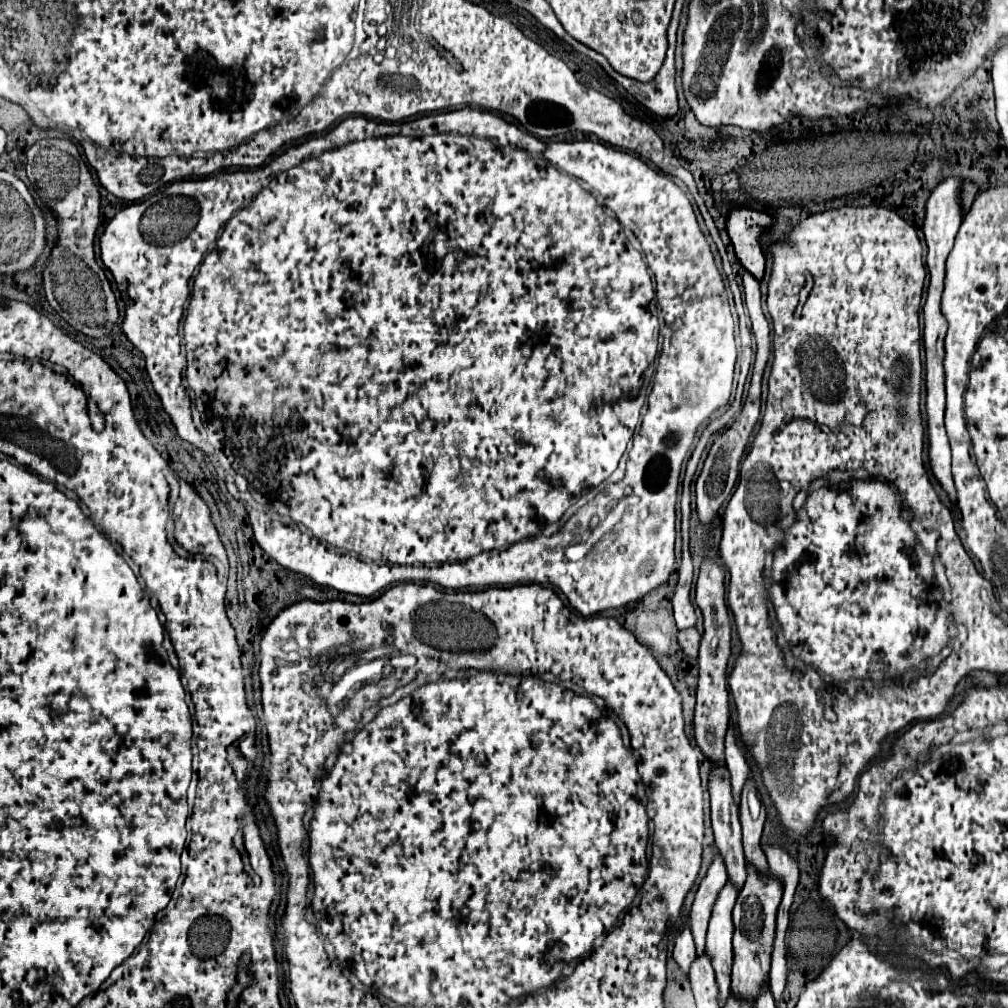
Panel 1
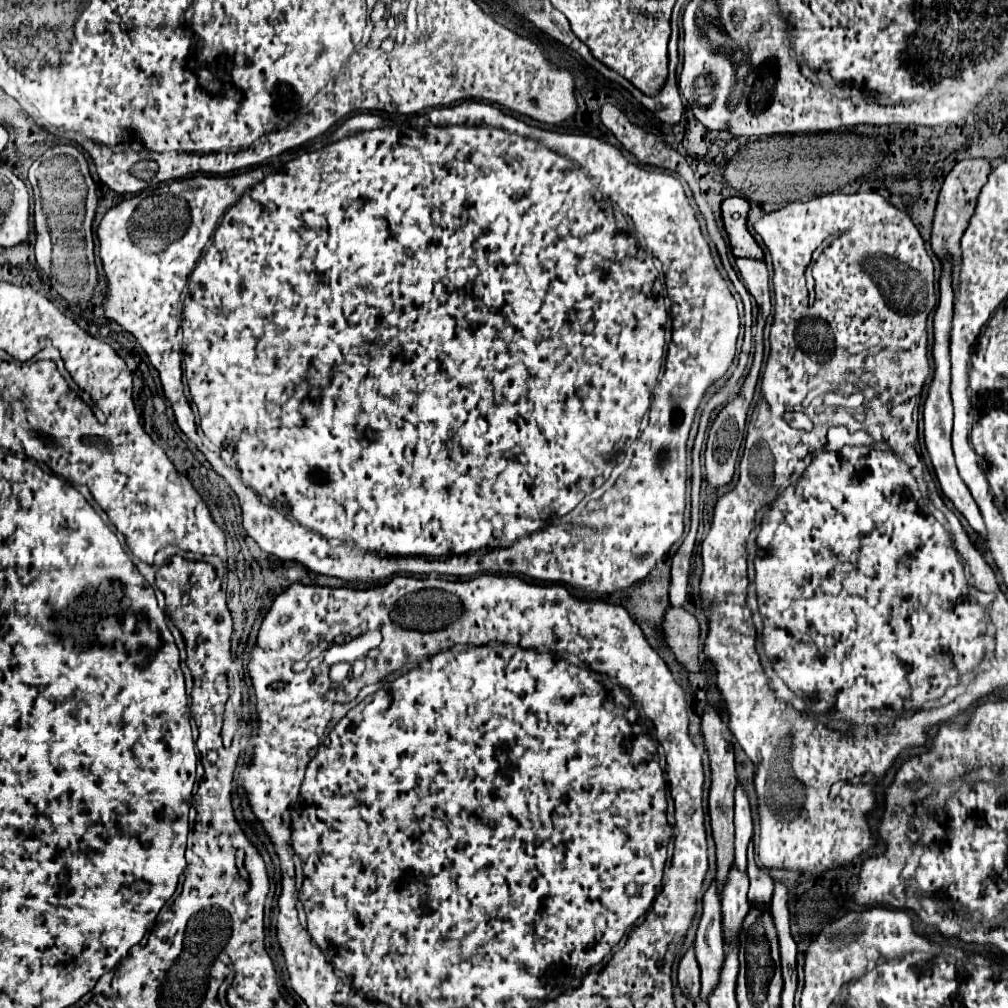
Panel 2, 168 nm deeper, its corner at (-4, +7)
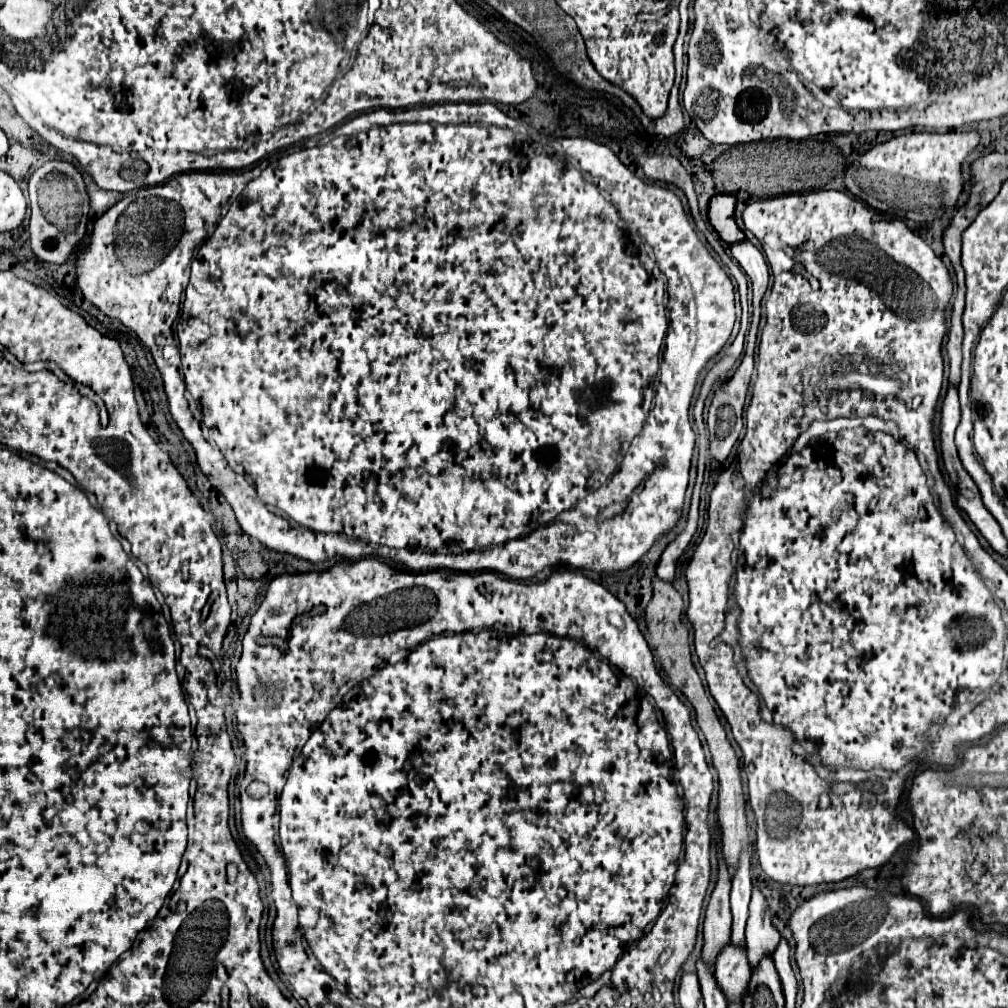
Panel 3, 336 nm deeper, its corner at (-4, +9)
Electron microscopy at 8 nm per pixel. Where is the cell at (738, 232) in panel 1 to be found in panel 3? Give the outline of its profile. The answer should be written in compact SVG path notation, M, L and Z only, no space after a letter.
M717 194L709 202L709 222L727 244L745 240L743 230L735 222L735 204L737 198L733 194Z

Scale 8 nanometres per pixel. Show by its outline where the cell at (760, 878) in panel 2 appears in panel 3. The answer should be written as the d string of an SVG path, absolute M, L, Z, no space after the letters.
M753 886L749 918L745 926L745 942L747 942L747 956L751 968L757 968L763 954L773 954L779 938L781 934L773 924L767 898L761 894L757 886Z

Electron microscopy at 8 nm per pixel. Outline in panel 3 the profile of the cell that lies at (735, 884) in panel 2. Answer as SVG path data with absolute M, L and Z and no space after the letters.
M729 940L729 944L721 948L715 962L715 978L719 978L719 986L723 986L727 998L735 994L735 998L741 1000L749 976L751 976L751 966L747 960L747 948L737 946L733 940Z

